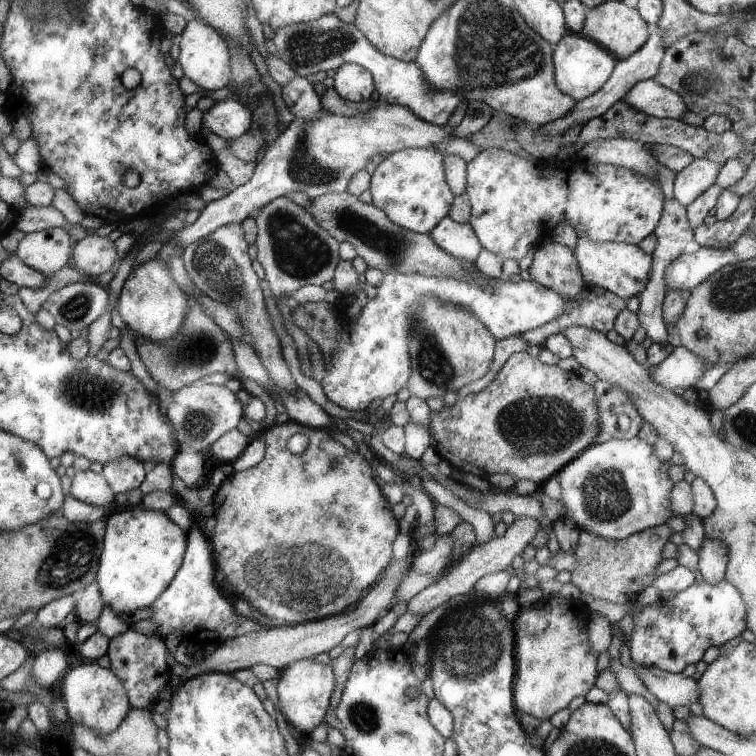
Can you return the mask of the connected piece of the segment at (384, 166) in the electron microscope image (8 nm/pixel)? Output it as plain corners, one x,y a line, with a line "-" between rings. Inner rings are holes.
407,148
390,153
371,175
369,191
374,206
381,208
400,227
415,233
432,233
452,210
456,195
445,177
445,153
440,148

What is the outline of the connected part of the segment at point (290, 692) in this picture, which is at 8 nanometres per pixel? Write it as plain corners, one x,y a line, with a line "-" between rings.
314,659
297,660
294,664
285,667
276,682
280,710
294,732
308,737
311,730
325,722
324,716
326,710
330,708
330,696
334,692
336,676
332,666
315,662

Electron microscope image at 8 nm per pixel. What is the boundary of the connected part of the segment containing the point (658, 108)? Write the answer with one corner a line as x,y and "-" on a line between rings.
654,78
634,84
622,100
635,110
662,119
680,119
688,111
676,92
658,84

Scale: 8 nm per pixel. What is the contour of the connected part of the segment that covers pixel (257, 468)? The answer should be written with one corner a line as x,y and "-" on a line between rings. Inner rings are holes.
287,421
277,424
266,430
265,438
265,454
263,460
253,467
243,471
235,471
226,476
214,496
214,516
216,516
216,525
212,531
214,554
217,555
218,568
226,574
230,583
233,583
242,595
250,600
250,604
255,606
258,611
270,618
276,618
279,625
298,626
304,622
314,622
314,620
326,618
332,615
346,612
348,606
356,604
362,596
364,590
372,588
374,582
380,579
382,570
386,570
390,566
392,560
392,540
398,536
398,524
394,520
394,514
390,510
390,504
386,502
384,494
380,492
380,488
376,486
376,482
372,480
372,472
367,460
362,462
362,455
346,448
336,438
332,432
326,429
313,428
304,426
304,424
-
300,432
308,436
308,447
302,454
293,454
287,449
288,440

